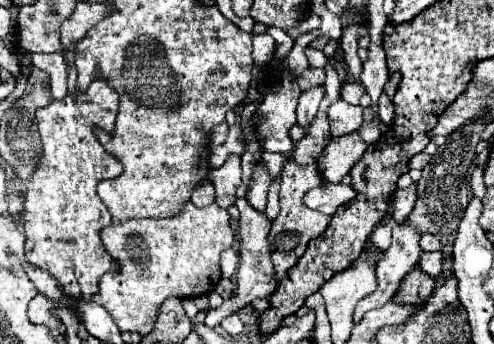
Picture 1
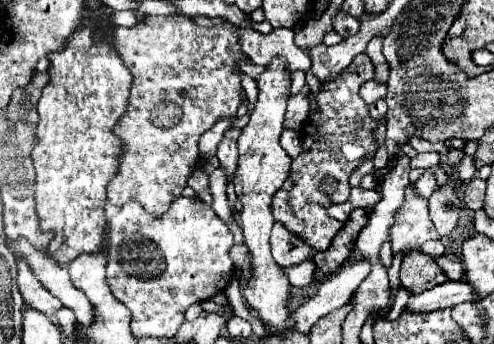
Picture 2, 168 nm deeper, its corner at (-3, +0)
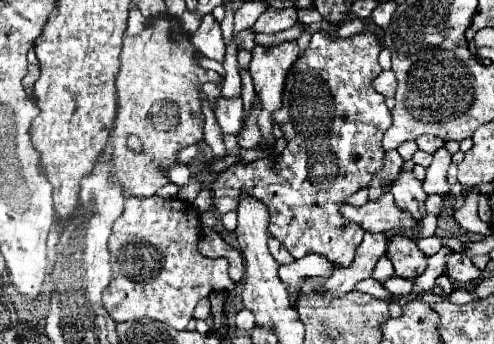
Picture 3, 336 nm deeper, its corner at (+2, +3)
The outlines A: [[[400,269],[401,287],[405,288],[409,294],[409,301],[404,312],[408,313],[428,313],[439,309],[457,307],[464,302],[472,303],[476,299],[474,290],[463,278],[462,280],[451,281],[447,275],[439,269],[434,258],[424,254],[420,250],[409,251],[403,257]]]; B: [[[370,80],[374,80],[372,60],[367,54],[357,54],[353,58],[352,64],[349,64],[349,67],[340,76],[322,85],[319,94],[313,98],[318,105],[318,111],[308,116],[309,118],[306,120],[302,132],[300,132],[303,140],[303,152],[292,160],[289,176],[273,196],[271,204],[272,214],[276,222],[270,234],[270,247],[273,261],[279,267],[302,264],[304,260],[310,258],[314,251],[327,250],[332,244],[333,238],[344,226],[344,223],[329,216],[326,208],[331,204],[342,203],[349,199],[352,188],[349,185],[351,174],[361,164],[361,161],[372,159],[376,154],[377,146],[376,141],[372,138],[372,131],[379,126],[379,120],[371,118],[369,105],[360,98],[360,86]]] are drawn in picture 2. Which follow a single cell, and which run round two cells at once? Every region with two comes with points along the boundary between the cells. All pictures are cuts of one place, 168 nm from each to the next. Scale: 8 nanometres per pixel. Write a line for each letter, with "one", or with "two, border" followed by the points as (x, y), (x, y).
A: two, border (447, 279), (425, 291), (412, 294)
B: two, border (276, 221), (292, 231), (314, 250)

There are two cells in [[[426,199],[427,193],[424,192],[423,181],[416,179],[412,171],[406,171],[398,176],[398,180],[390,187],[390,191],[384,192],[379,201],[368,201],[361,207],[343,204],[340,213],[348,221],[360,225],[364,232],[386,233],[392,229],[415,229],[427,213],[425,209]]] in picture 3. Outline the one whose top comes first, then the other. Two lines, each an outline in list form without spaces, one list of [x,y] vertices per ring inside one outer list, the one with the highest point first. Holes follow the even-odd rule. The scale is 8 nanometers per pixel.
[[[406,171],[398,176],[389,193],[393,195],[396,206],[404,212],[410,212],[415,220],[420,222],[427,213],[427,193],[424,192],[423,181],[416,179],[412,171]]]
[[[384,192],[379,201],[368,201],[364,206],[343,204],[340,213],[348,221],[361,226],[364,232],[386,233],[392,229],[415,229],[419,221],[410,212],[396,206],[393,195]]]

